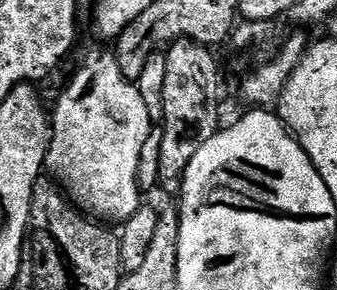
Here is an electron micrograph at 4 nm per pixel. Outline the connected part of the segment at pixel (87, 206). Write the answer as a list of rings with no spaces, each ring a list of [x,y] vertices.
[[[109,50],[90,55],[82,68],[70,79],[70,87],[62,91],[54,111],[52,107],[52,134],[50,150],[46,152],[45,170],[56,180],[79,211],[110,225],[125,223],[143,202],[138,186],[138,170],[142,167],[142,150],[152,133],[152,120],[140,97],[137,86],[120,73],[118,60]]]

